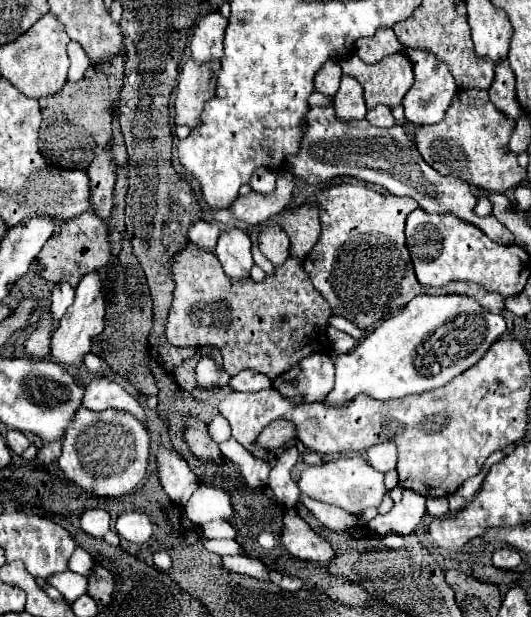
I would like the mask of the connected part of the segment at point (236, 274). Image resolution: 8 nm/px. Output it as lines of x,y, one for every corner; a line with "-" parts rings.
229,229
219,235
215,255
231,279
245,279
253,267
251,239
241,229

